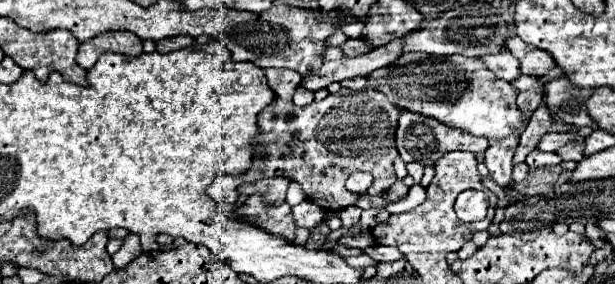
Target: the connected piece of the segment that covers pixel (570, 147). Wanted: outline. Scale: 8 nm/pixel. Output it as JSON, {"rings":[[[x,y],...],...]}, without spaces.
{"rings":[[[568,143],[560,149],[556,149],[558,155],[562,155],[562,159],[566,161],[580,161],[584,157],[584,147],[580,143]]]}

